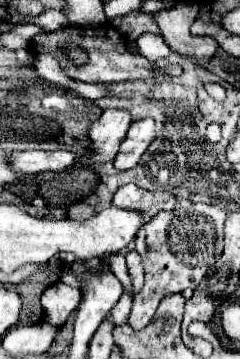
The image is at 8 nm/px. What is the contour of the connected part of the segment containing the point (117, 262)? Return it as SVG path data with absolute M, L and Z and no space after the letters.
M112 254L112 260L110 260L110 270L120 278L122 286L126 292L134 292L132 288L132 282L130 282L130 276L128 276L128 270L126 270L126 260L122 254Z

